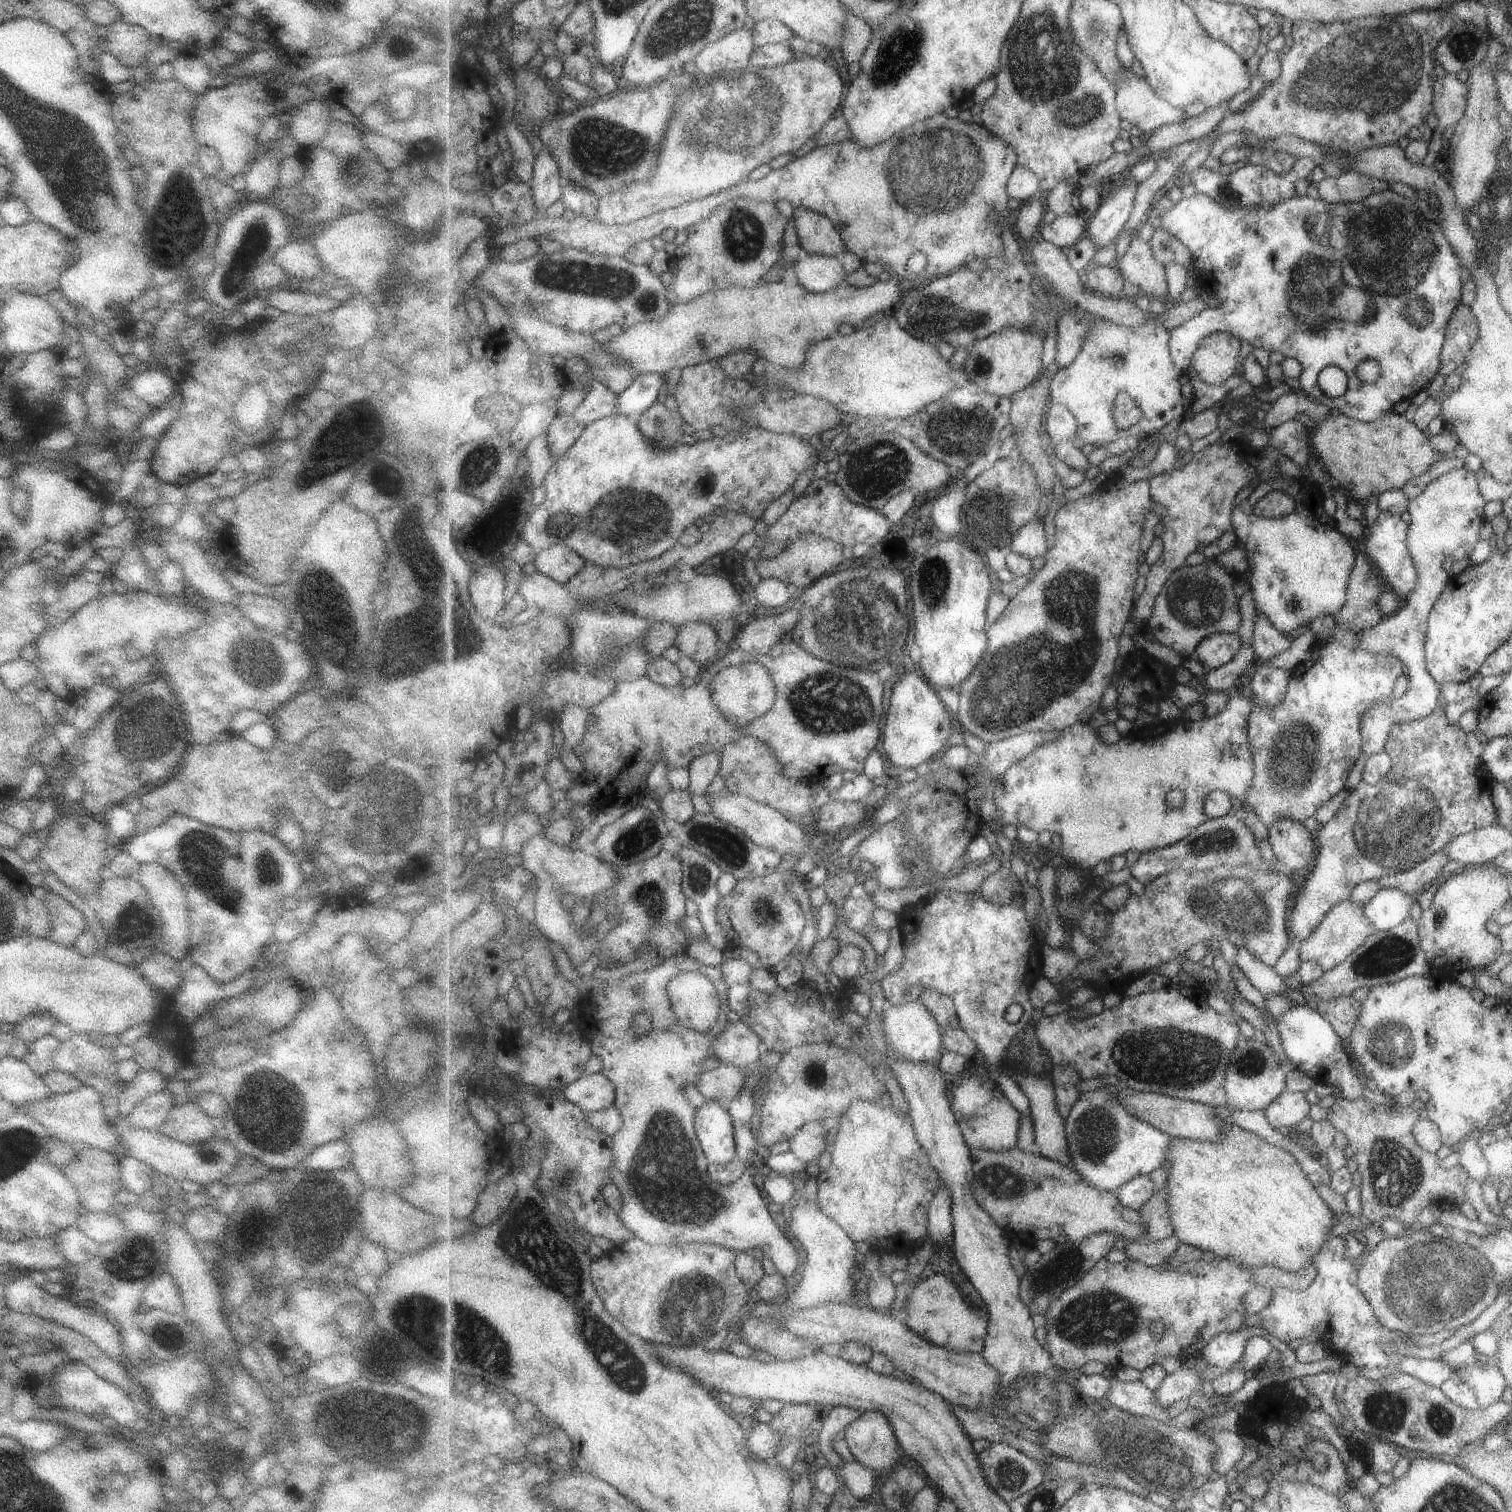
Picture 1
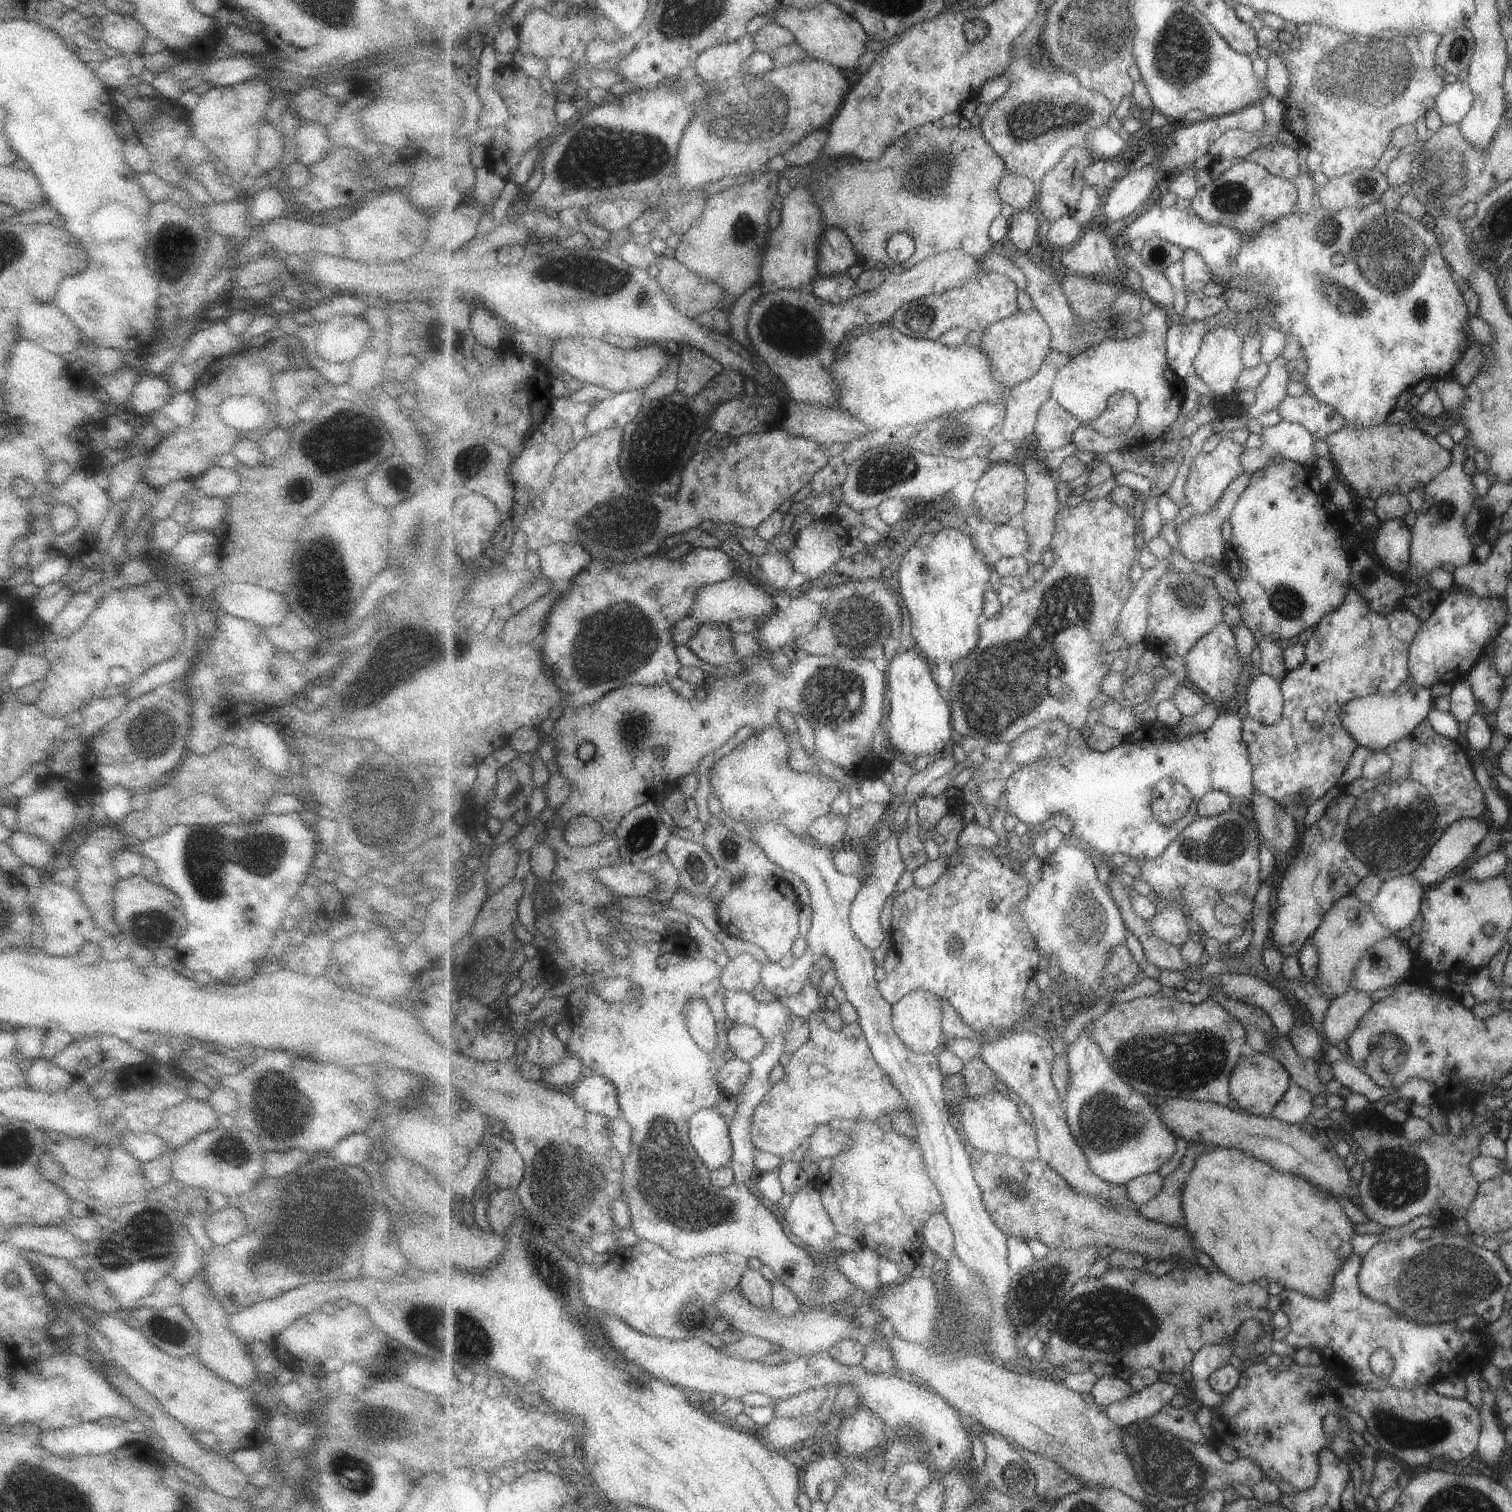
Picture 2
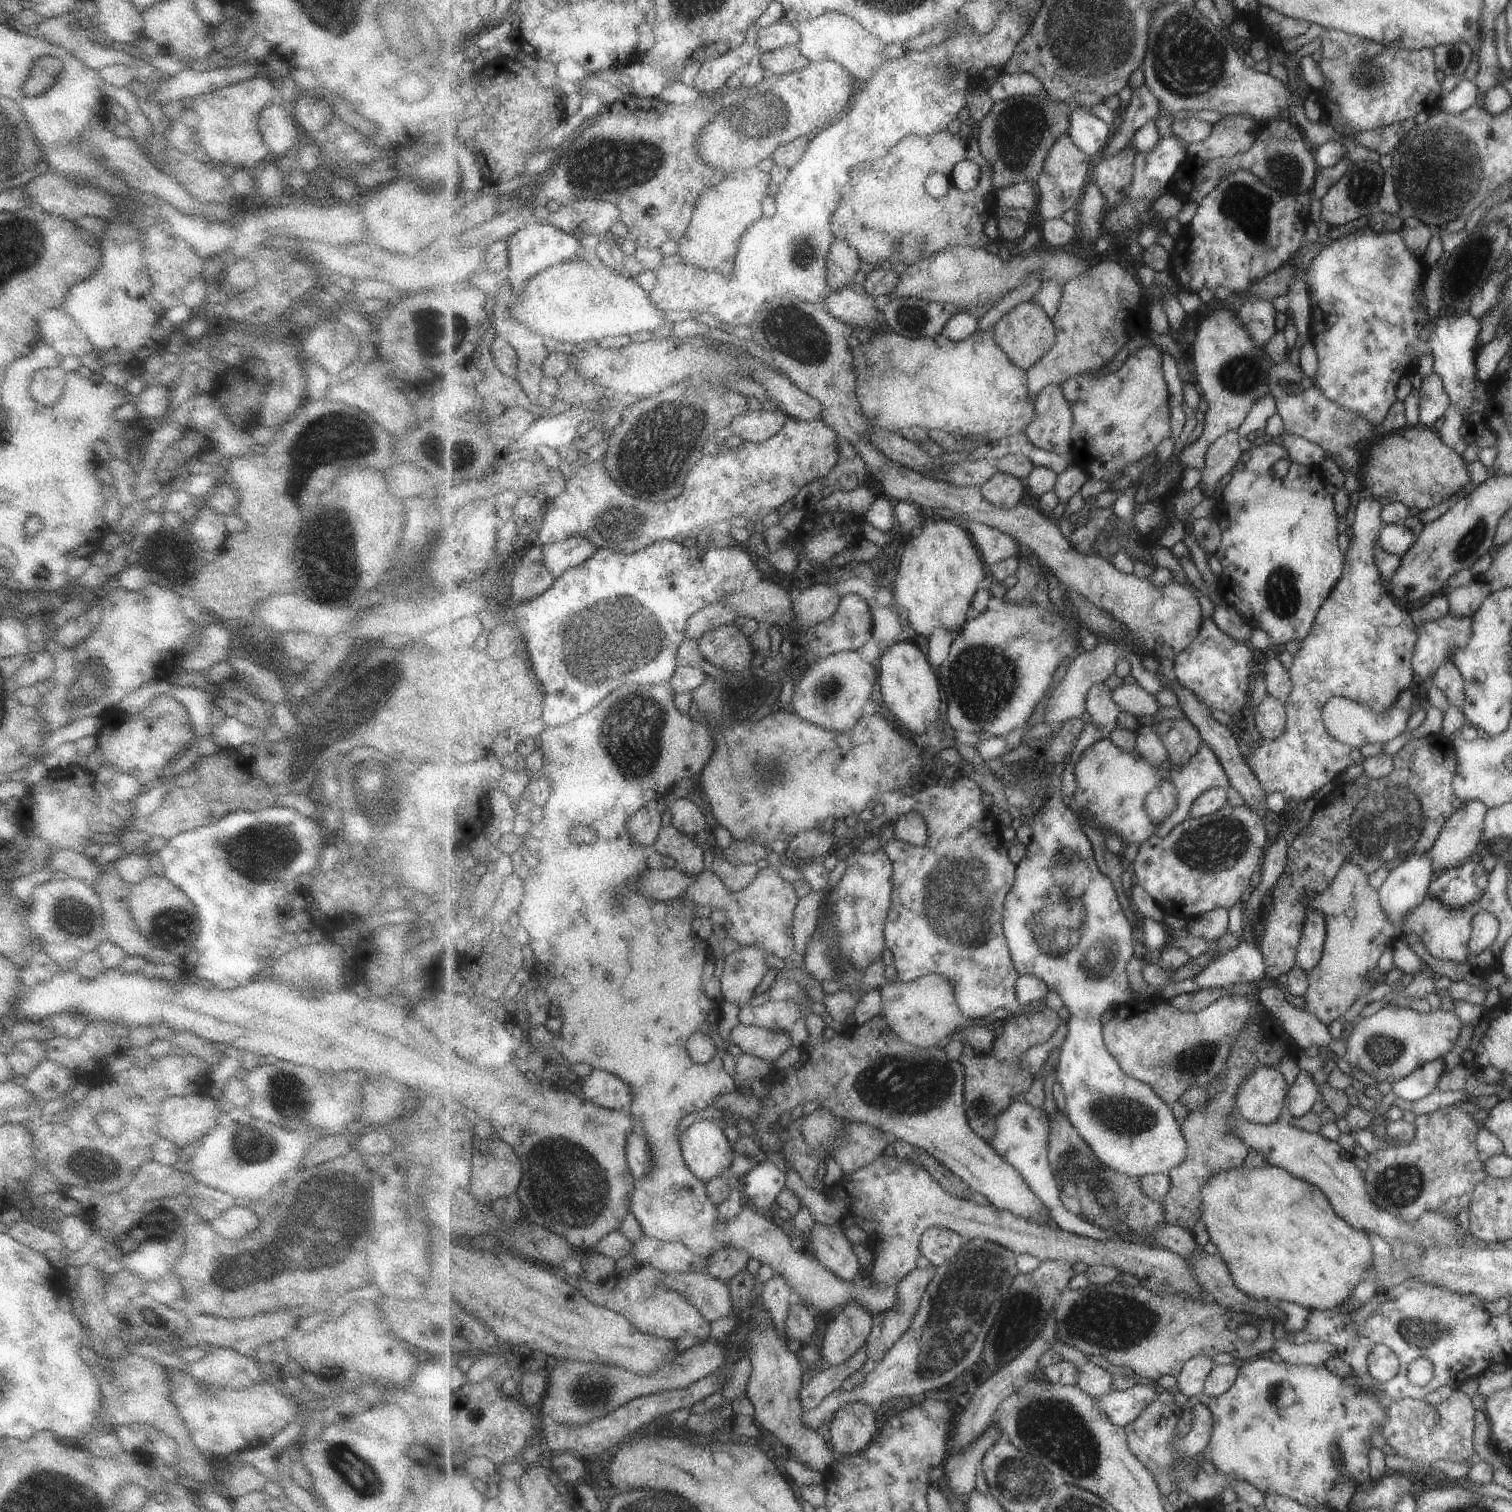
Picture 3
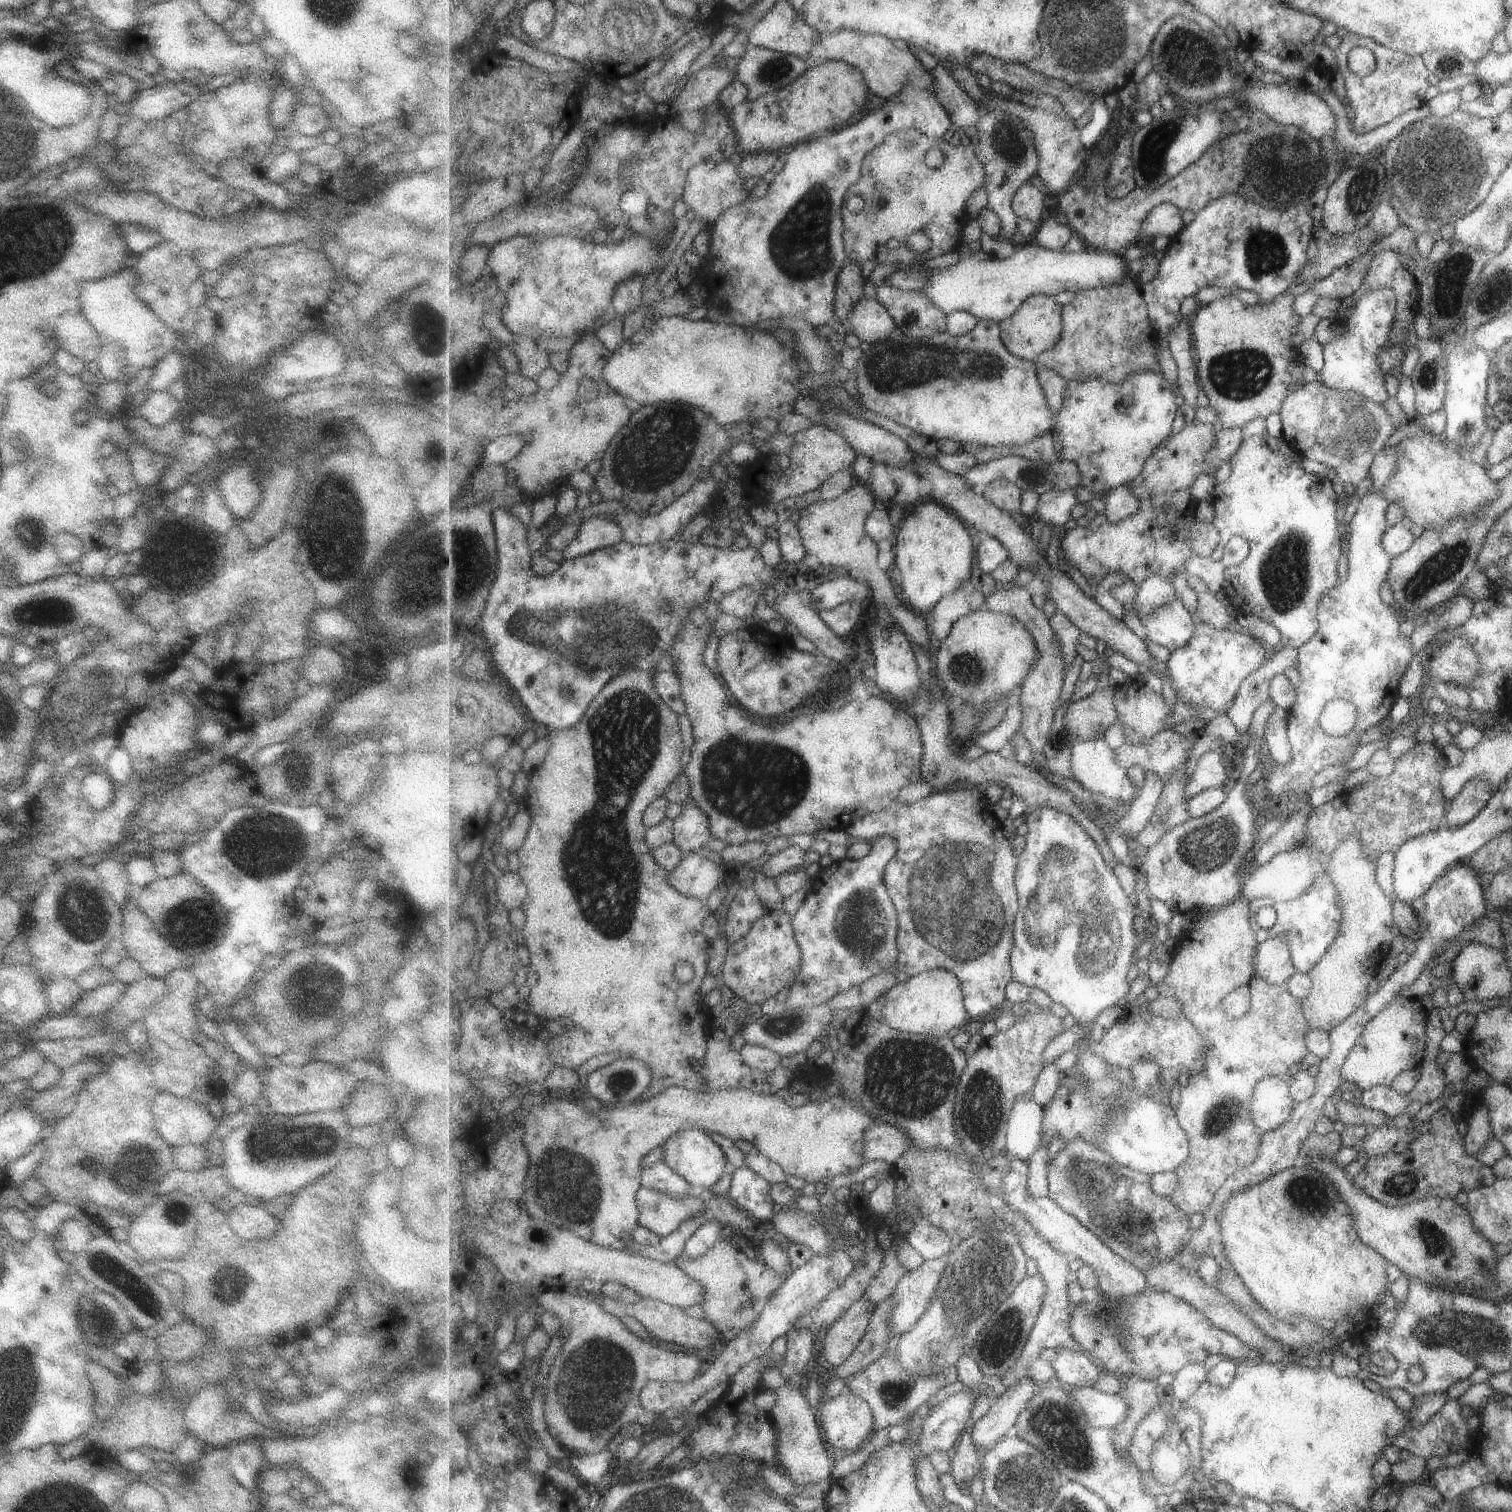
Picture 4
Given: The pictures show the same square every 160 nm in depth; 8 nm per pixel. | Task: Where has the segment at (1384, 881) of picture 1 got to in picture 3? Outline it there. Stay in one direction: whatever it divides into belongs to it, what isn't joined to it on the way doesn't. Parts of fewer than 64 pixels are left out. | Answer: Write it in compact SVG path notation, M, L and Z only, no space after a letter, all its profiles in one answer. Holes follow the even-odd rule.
M1477 799L1464 801L1440 828L1427 852L1434 876L1466 860L1480 842L1481 825L1488 808Z

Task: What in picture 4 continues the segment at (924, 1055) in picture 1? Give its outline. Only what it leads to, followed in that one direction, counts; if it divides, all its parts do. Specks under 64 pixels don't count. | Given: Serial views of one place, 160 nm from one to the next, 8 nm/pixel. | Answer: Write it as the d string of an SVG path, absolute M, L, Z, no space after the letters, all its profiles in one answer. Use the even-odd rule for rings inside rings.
M929 969L920 975L902 977L866 1010L869 1018L887 1023L897 1030L934 1037L945 1037L957 1027L964 1028L969 1021L961 981L954 972L945 969Z

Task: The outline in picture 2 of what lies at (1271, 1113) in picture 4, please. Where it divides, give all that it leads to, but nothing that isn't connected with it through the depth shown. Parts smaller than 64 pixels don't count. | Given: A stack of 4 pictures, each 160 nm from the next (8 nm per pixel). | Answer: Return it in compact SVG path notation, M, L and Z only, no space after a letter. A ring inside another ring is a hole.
M1254 1052L1252 1055L1241 1057L1240 1063L1233 1069L1232 1078L1230 1079L1230 1091L1233 1100L1238 1103L1238 1106L1244 1112L1263 1117L1271 1116L1291 1084L1293 1082L1290 1072L1283 1067L1281 1062L1277 1061L1276 1056L1265 1056L1260 1052Z

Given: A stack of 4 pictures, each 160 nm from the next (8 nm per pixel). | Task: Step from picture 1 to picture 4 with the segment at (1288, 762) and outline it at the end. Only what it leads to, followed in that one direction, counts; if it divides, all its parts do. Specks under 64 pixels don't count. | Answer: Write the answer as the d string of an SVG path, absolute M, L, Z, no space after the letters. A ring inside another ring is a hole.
M1385 445L1370 460L1366 477L1369 480L1367 489L1359 499L1353 513L1348 515L1346 525L1348 529L1348 542L1345 550L1348 552L1347 576L1345 581L1337 588L1333 587L1327 595L1321 599L1318 619L1320 620L1320 630L1303 647L1299 647L1299 656L1296 670L1299 672L1299 679L1296 682L1296 703L1289 710L1288 737L1294 752L1293 760L1286 765L1271 764L1269 766L1271 774L1269 781L1260 786L1264 789L1270 800L1289 798L1295 794L1303 793L1313 789L1312 780L1325 767L1331 765L1346 764L1358 746L1358 733L1362 733L1369 726L1378 724L1379 720L1388 716L1391 705L1397 700L1397 684L1399 678L1405 672L1407 664L1412 659L1412 646L1407 635L1399 634L1397 618L1391 614L1389 606L1383 603L1380 596L1380 588L1385 582L1388 567L1391 566L1391 557L1384 551L1382 540L1384 532L1388 530L1387 510L1389 500L1382 493L1386 485L1390 482L1398 466L1396 457L1398 452L1395 445ZM1343 698L1349 701L1354 707L1356 714L1359 714L1357 722L1353 728L1342 737L1334 737L1326 733L1321 726L1320 716L1333 699Z

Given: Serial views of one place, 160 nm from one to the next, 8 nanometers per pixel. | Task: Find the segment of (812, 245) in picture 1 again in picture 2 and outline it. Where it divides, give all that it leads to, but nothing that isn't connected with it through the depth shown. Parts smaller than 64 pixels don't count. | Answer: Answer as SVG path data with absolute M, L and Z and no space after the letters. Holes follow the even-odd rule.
M827 225L821 242L821 275L843 275L860 262L856 248L844 230Z

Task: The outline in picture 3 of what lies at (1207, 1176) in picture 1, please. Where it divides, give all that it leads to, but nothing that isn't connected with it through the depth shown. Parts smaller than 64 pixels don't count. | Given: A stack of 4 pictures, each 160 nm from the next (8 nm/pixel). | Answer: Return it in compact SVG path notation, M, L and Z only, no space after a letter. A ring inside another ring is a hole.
M1244 1164L1236 1169L1228 1171L1221 1171L1211 1180L1213 1184L1206 1183L1202 1189L1202 1215L1203 1222L1206 1224L1207 1230L1210 1234L1210 1240L1218 1249L1218 1254L1221 1255L1226 1263L1229 1265L1236 1285L1248 1295L1258 1299L1269 1299L1271 1301L1286 1300L1296 1305L1301 1305L1309 1309L1310 1312L1321 1309L1326 1311L1327 1308L1335 1308L1342 1306L1343 1302L1347 1302L1349 1294L1353 1292L1353 1288L1365 1278L1365 1270L1371 1266L1371 1246L1369 1246L1369 1238L1365 1231L1353 1230L1352 1225L1338 1214L1329 1197L1317 1185L1311 1184L1309 1181L1303 1180L1301 1177L1293 1176L1288 1170L1275 1165L1267 1165L1262 1167L1255 1167L1245 1169Z

